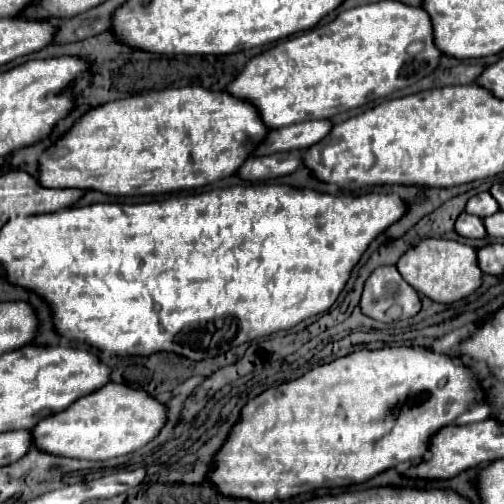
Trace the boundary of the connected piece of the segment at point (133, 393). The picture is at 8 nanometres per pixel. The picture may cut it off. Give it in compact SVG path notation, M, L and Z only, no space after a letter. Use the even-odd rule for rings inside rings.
M106 384L86 398L70 404L66 410L52 414L38 422L32 430L32 448L52 454L78 460L110 460L124 456L142 448L150 442L166 422L166 408L146 394L144 390L134 390L124 384ZM122 428L122 434L116 436L116 430Z

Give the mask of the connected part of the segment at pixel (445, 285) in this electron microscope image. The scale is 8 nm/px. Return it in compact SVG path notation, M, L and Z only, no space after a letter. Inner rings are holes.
M426 238L408 252L402 254L398 260L398 270L402 278L424 296L432 298L440 304L456 302L468 294L472 294L482 284L482 270L476 262L476 250L460 244L456 240L444 240L444 238Z

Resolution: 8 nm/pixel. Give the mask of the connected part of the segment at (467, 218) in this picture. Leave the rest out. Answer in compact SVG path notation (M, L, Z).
M462 212L458 216L454 228L456 228L456 232L460 236L466 236L466 238L484 238L486 236L486 230L482 226L482 218L466 214L466 212Z

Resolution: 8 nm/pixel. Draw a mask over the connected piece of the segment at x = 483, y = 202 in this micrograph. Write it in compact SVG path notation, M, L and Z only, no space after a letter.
M482 192L468 200L466 210L494 210L494 212L498 212L498 204L490 192Z

